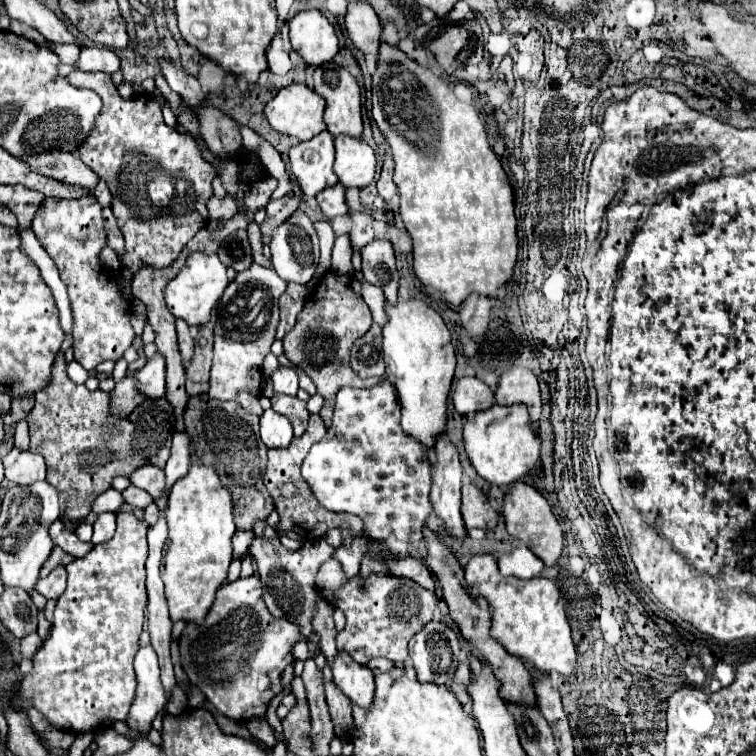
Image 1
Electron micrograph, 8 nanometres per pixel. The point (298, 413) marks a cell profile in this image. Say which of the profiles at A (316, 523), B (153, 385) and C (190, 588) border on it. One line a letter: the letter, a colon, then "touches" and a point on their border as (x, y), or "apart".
A: touches (306, 428)
B: apart
C: apart

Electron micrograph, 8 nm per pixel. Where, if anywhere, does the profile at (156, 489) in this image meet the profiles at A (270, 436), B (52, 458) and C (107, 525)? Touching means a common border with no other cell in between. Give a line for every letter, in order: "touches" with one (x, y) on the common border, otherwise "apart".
A: apart
B: touches (145, 466)
C: apart

